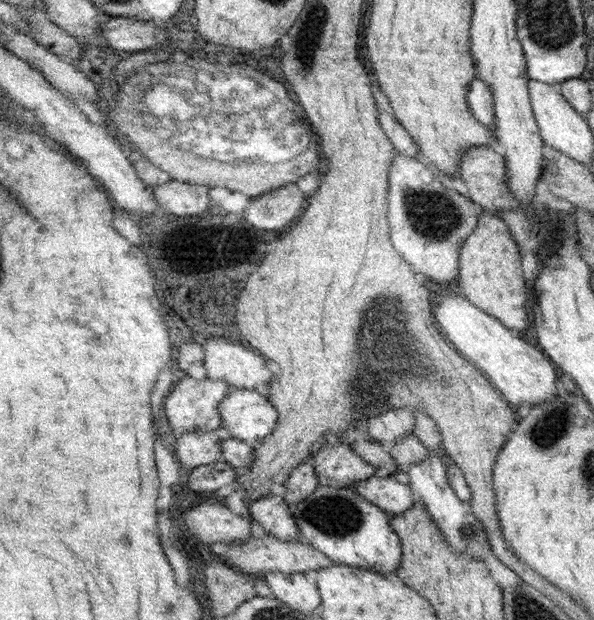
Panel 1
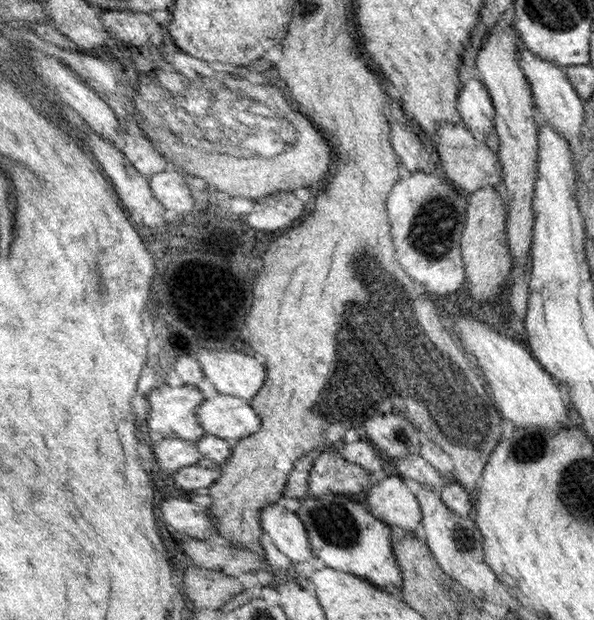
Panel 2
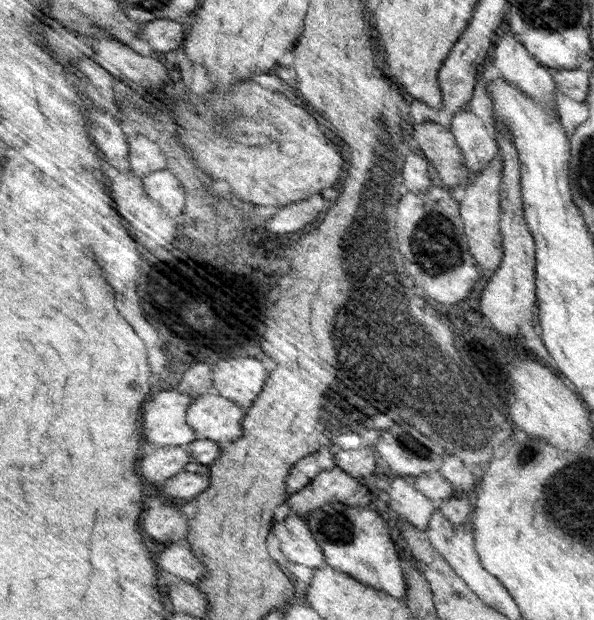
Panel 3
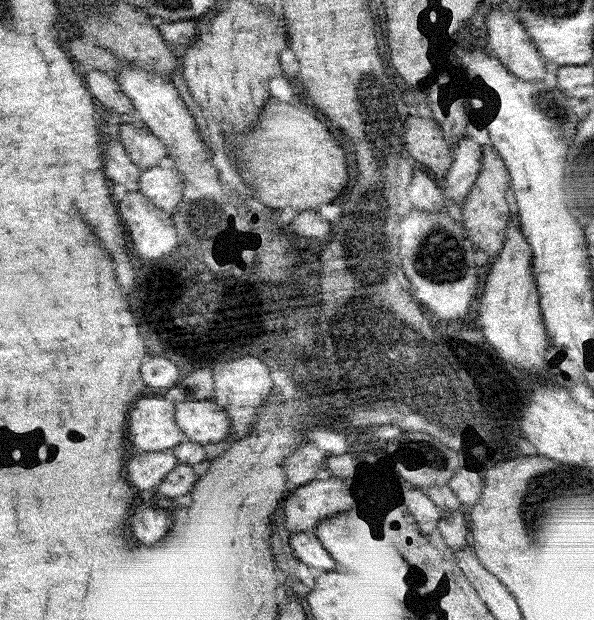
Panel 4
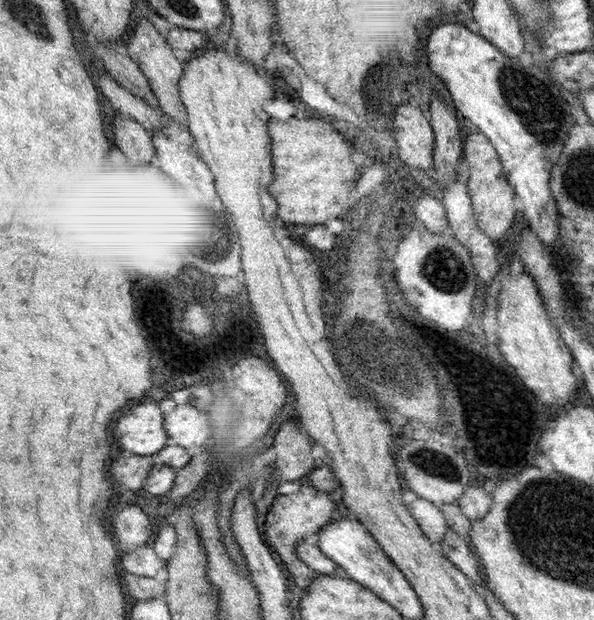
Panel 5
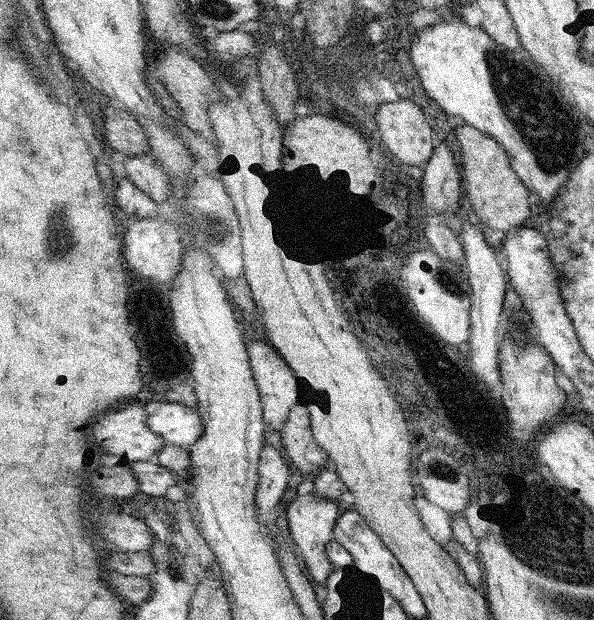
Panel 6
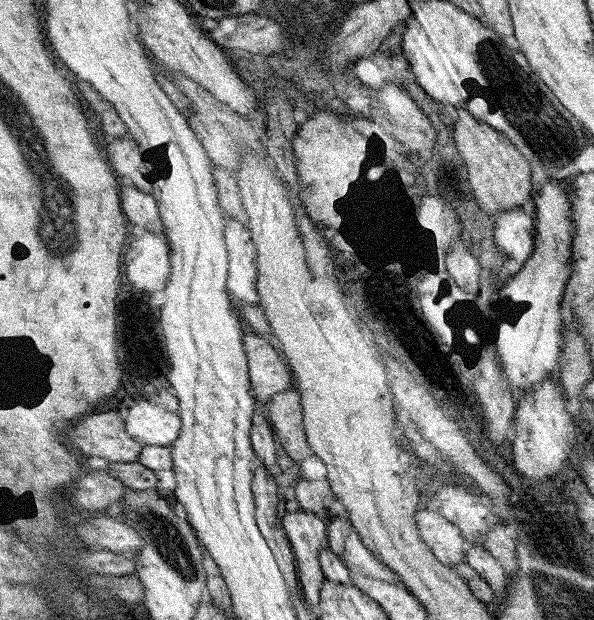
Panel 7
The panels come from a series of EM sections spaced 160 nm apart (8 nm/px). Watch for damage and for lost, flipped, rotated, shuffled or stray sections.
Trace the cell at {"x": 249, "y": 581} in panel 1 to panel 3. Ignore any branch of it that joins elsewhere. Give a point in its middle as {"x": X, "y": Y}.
{"x": 186, "y": 598}

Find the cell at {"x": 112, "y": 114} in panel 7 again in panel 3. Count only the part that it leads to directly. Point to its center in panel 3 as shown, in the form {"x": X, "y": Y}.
{"x": 147, "y": 157}

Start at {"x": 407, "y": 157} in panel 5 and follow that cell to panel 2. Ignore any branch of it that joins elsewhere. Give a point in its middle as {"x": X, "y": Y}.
{"x": 470, "y": 165}

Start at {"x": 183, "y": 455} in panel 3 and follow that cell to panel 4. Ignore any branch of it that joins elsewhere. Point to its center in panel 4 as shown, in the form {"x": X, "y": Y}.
{"x": 148, "y": 470}

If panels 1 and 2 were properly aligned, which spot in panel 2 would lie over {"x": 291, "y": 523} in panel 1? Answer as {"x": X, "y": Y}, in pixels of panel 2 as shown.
{"x": 292, "y": 523}

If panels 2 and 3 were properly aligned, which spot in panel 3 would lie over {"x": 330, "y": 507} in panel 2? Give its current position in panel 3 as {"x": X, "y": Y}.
{"x": 329, "y": 506}

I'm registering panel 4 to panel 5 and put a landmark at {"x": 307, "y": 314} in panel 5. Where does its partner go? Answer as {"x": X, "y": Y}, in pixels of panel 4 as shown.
{"x": 310, "y": 306}

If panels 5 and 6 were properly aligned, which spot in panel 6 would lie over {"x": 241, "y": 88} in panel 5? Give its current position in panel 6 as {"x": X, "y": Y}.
{"x": 258, "y": 82}

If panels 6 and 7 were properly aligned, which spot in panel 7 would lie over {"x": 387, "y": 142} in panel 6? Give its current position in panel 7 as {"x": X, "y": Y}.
{"x": 391, "y": 140}

